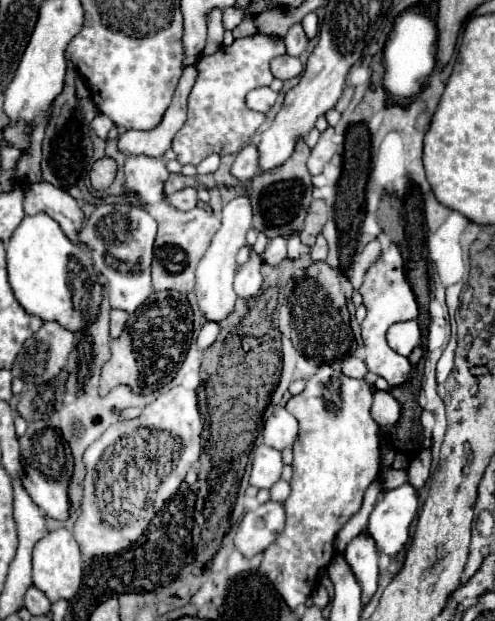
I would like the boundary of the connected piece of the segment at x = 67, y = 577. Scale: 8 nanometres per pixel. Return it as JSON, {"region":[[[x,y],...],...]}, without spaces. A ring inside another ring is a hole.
{"region":[[[55,529],[37,541],[33,549],[33,585],[39,587],[49,597],[51,603],[59,599],[71,599],[81,585],[81,575],[83,575],[81,551],[71,531]]]}

